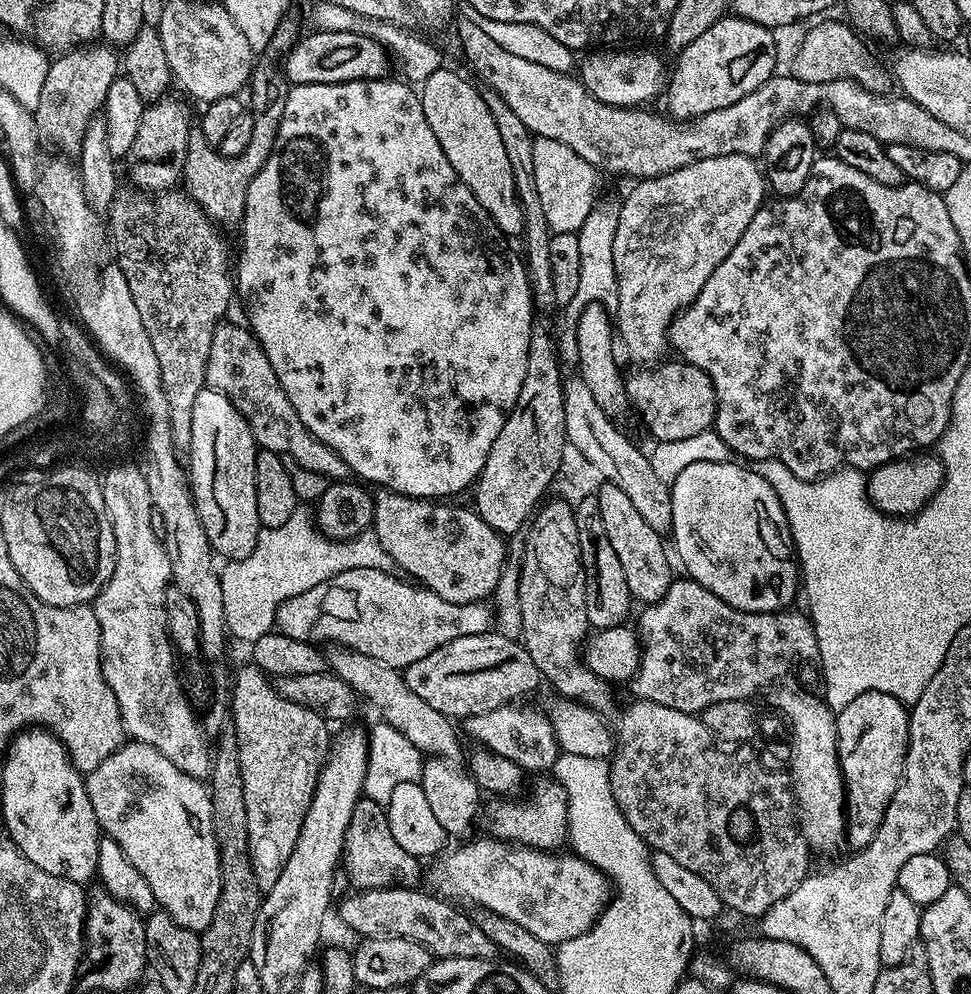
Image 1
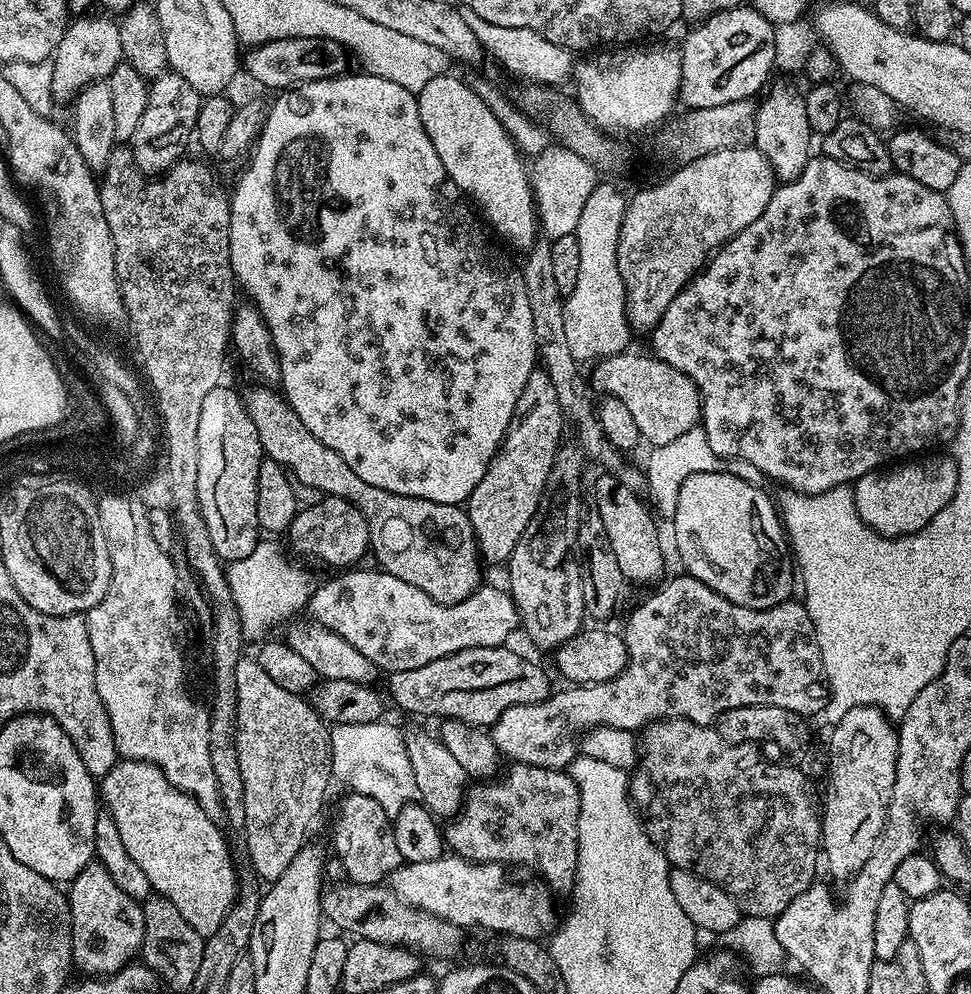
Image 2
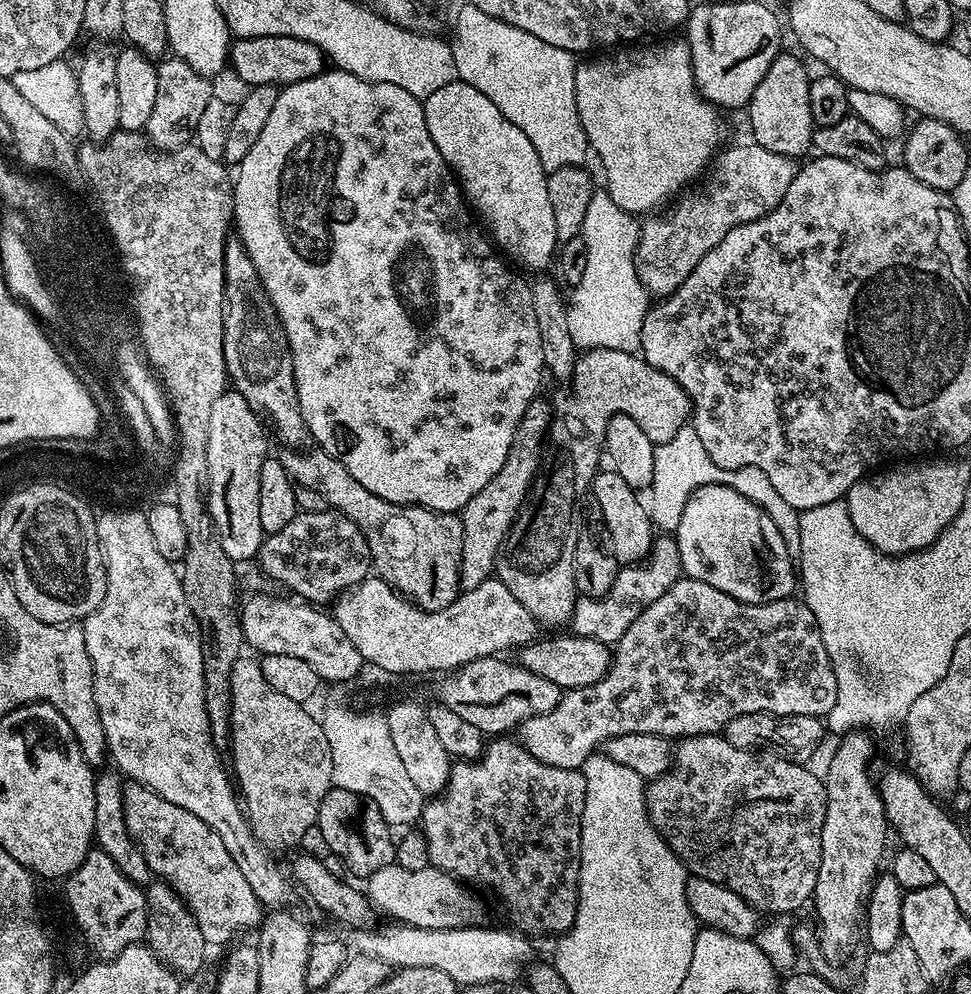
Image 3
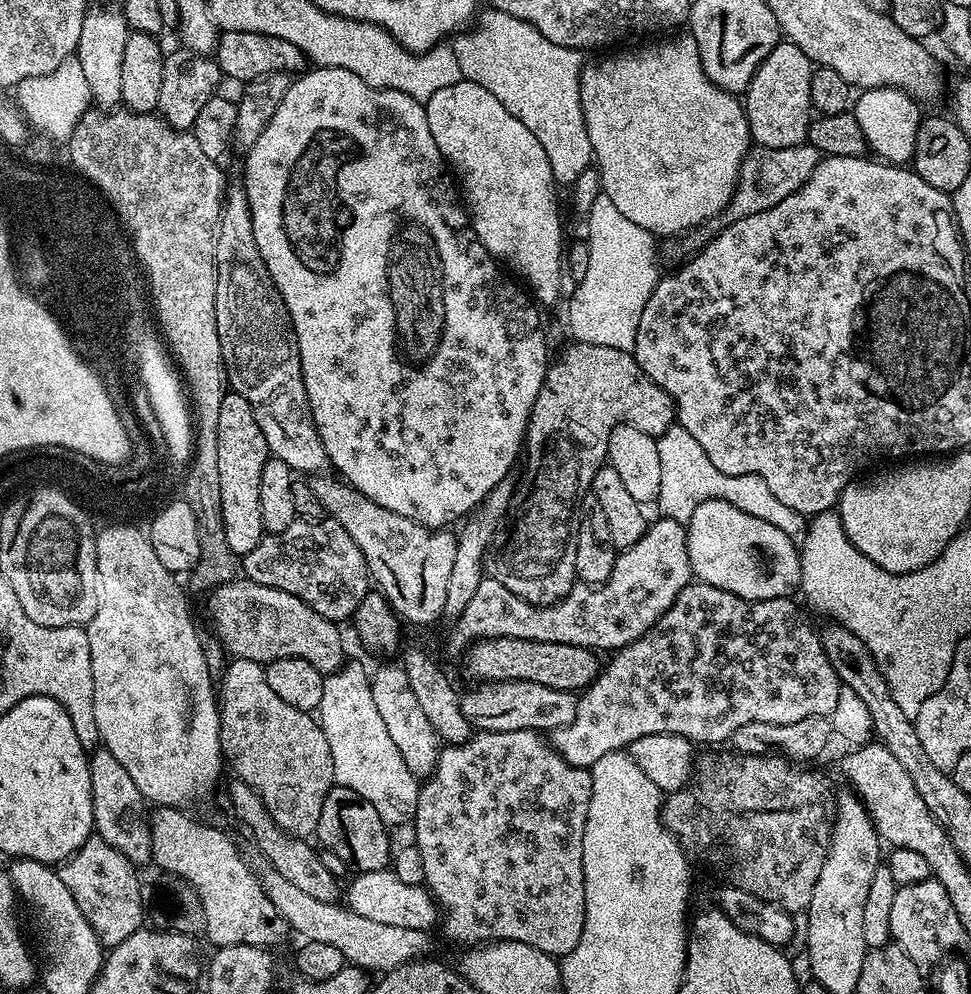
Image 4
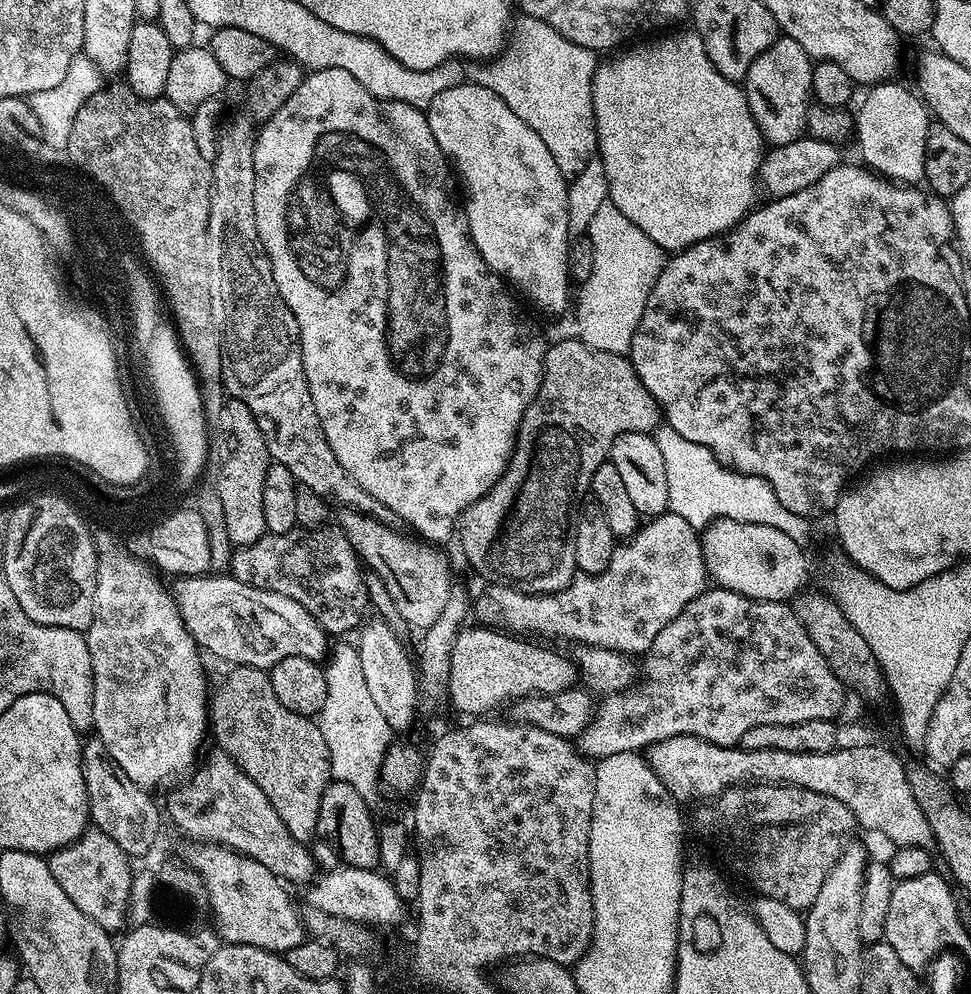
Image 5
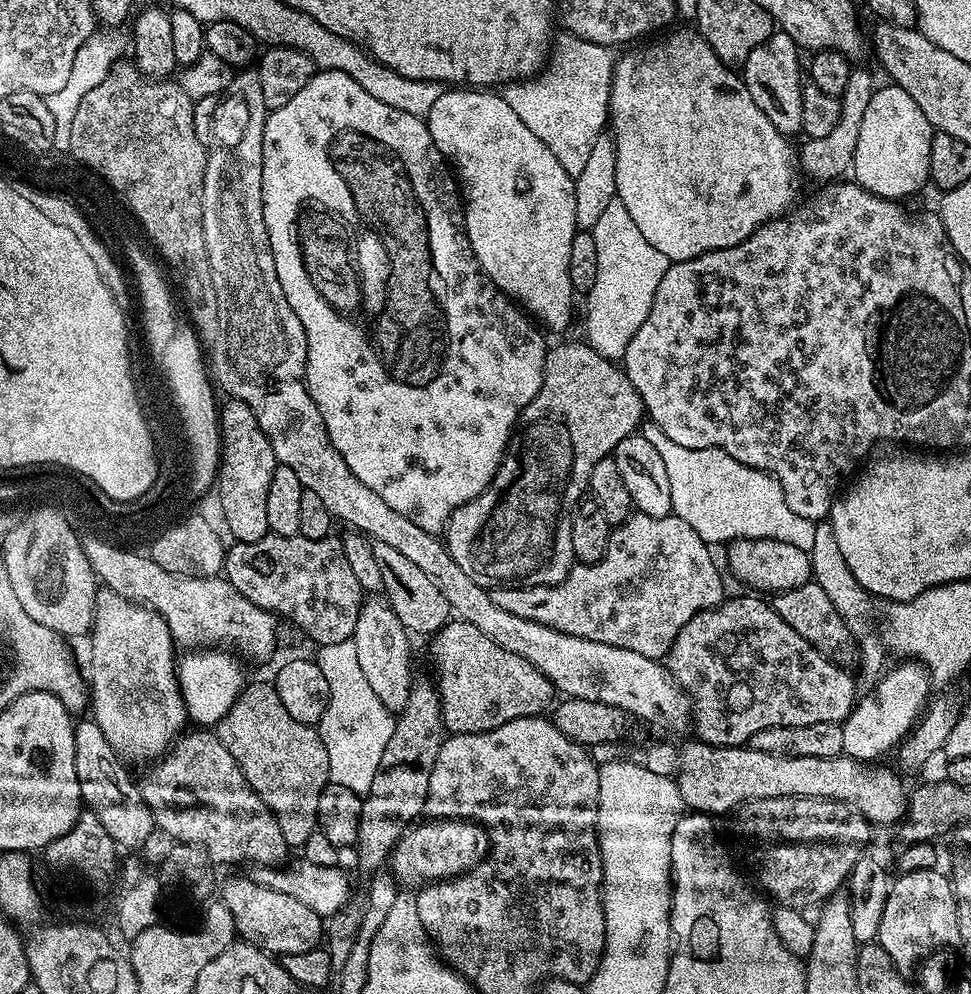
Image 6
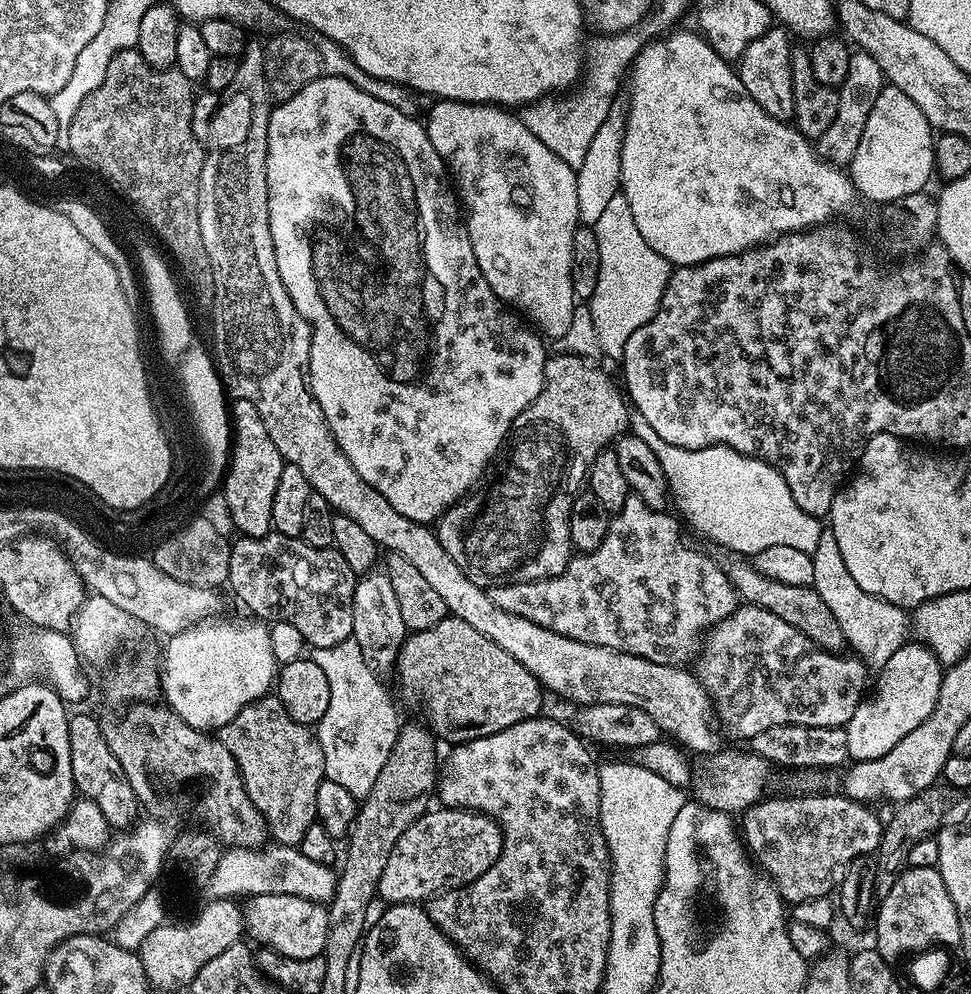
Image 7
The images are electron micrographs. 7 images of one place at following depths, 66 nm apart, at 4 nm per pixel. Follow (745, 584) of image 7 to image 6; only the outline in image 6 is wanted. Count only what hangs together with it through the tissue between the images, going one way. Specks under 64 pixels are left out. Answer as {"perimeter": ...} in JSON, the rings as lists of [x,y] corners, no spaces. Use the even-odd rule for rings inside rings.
{"perimeter":[[[813,582],[794,586],[794,590],[775,593],[770,603],[778,618],[782,618],[782,622],[786,622],[786,626],[791,626],[797,634],[802,634],[802,638],[806,638],[806,642],[810,642],[810,646],[814,646],[818,654],[846,669],[851,669],[857,663],[861,654],[860,645],[821,586]]]}

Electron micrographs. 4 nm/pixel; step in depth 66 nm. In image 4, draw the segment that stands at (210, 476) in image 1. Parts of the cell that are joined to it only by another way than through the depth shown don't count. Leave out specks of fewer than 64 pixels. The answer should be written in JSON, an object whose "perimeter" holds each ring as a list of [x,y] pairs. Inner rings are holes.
{"perimeter":[[[228,390],[225,391],[222,398],[222,406],[218,413],[218,478],[221,482],[222,488],[222,518],[226,526],[226,542],[230,542],[230,550],[235,552],[237,557],[244,557],[247,552],[254,550],[254,546],[258,546],[258,542],[266,535],[264,527],[262,526],[262,506],[258,499],[258,485],[262,479],[262,466],[266,466],[266,462],[270,459],[270,453],[266,446],[266,438],[262,438],[262,430],[258,426],[258,422],[254,418],[254,410],[250,410],[250,402],[246,402],[246,398],[242,398],[242,394]]]}

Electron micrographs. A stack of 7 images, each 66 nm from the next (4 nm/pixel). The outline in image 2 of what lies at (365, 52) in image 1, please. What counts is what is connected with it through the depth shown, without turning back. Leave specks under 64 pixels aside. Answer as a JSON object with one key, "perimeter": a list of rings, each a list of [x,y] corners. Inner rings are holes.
{"perimeter":[[[278,38],[274,42],[259,44],[257,48],[248,48],[242,68],[264,88],[287,90],[311,80],[343,76],[349,71],[348,60],[348,49],[330,38]]]}

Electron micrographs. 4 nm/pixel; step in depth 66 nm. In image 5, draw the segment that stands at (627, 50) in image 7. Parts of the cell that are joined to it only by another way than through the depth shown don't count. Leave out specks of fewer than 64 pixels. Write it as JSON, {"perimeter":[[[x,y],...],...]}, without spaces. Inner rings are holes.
{"perimeter":[[[523,15],[511,25],[510,43],[506,50],[487,62],[473,63],[470,80],[494,90],[494,94],[498,94],[498,98],[502,98],[502,102],[506,102],[506,106],[510,106],[510,110],[514,110],[514,114],[518,114],[518,118],[522,118],[522,122],[542,138],[542,142],[546,142],[550,154],[554,154],[554,162],[558,162],[558,170],[562,170],[565,178],[571,178],[582,174],[586,162],[598,152],[592,101],[592,79],[597,63],[597,53],[562,38],[562,34],[552,26],[546,26],[546,22]]]}

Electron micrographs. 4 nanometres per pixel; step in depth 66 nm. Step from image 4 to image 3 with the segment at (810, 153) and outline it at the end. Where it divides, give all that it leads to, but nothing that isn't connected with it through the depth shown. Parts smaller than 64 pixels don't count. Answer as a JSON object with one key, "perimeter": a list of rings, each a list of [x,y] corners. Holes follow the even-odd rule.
{"perimeter":[[[747,143],[723,149],[711,169],[712,181],[701,196],[685,195],[676,202],[681,204],[671,205],[672,212],[652,214],[645,219],[648,221],[643,221],[636,247],[636,269],[653,297],[671,296],[686,282],[704,255],[714,250],[730,230],[762,218],[774,210],[774,206],[782,202],[786,190],[790,190],[790,182],[794,182],[798,171],[797,161],[790,156],[774,154],[774,150],[766,150],[761,144]]]}

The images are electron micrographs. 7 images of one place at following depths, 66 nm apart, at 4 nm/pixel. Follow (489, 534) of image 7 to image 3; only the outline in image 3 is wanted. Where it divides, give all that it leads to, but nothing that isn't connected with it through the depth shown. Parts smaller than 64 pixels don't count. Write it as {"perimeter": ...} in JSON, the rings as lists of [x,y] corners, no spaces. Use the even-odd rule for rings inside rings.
{"perimeter":[[[589,348],[581,351],[576,357],[576,365],[570,379],[569,387],[565,392],[560,392],[554,399],[552,424],[548,428],[546,437],[546,451],[542,456],[536,481],[532,484],[532,491],[516,516],[504,546],[496,557],[495,575],[530,610],[536,619],[537,625],[556,630],[559,624],[567,625],[572,618],[572,611],[578,599],[578,585],[576,571],[574,570],[574,554],[578,546],[578,534],[582,527],[582,508],[580,512],[580,499],[586,496],[591,489],[592,480],[596,477],[600,456],[602,460],[602,445],[604,431],[615,416],[629,416],[642,426],[646,438],[652,444],[670,442],[678,430],[682,430],[689,423],[692,414],[692,399],[666,374],[661,368],[655,368],[645,362],[643,356],[635,352],[622,350],[606,350],[605,348]]]}

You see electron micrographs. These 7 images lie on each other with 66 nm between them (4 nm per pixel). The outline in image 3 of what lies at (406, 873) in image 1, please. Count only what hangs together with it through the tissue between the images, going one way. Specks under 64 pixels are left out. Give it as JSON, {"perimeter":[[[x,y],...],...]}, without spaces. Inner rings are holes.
{"perimeter":[[[332,787],[318,810],[316,828],[324,839],[323,847],[338,854],[338,858],[342,858],[353,877],[373,876],[378,870],[382,870],[382,866],[390,866],[395,861],[397,841],[394,836],[392,840],[393,829],[382,816],[377,803],[370,797]]]}

